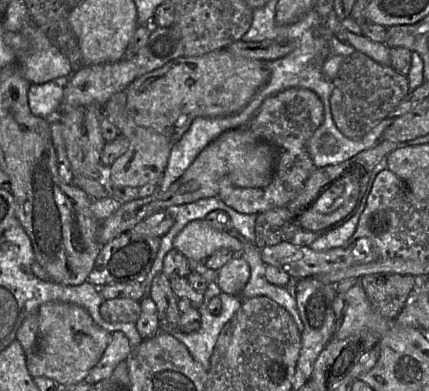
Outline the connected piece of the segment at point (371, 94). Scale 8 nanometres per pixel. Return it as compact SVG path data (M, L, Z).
M360 51L344 58L332 84L333 120L343 135L355 141L361 140L386 118L411 91L407 74L398 72L391 65L381 65Z

